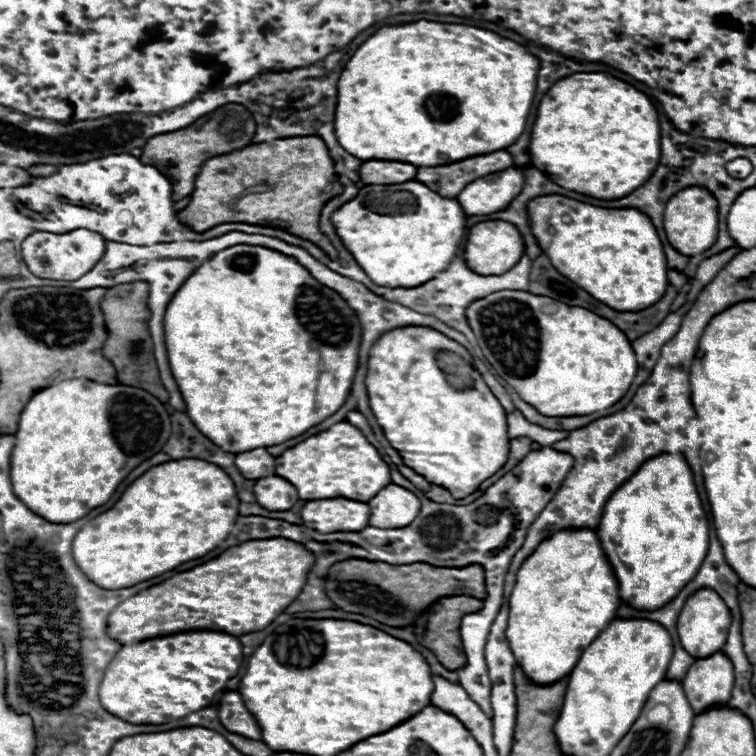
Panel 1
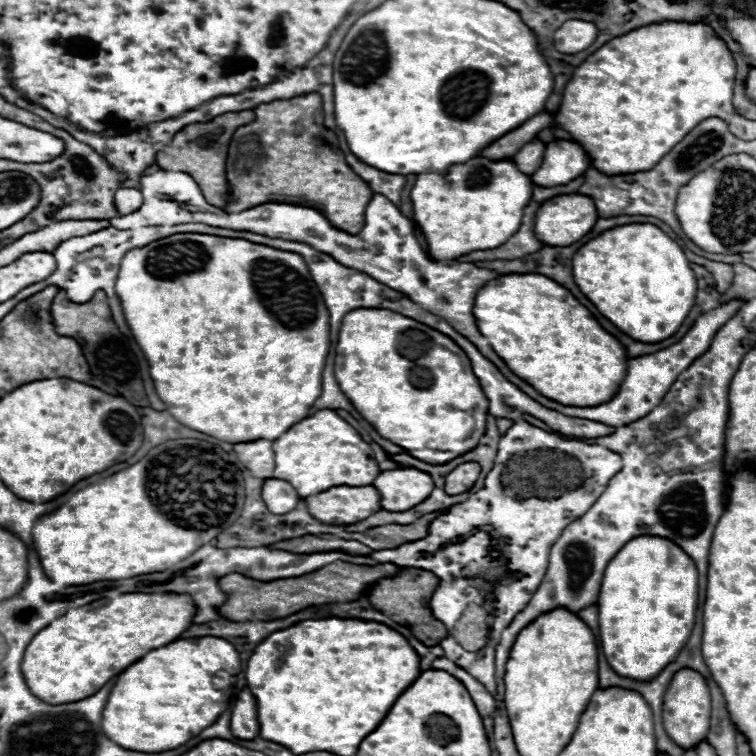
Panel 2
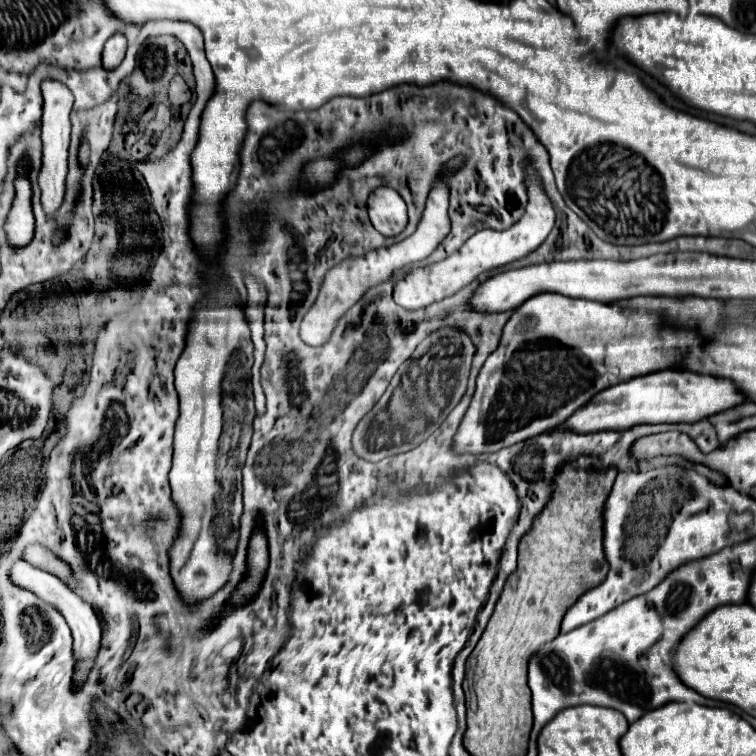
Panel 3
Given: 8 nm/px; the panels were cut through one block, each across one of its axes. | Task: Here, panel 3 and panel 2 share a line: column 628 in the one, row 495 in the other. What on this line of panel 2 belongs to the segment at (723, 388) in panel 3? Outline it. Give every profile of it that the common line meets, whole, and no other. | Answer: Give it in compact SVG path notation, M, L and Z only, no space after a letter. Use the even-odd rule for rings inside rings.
M416 468L384 470L372 486L380 492L380 504L384 510L408 510L420 500L426 500L434 488L432 478Z

